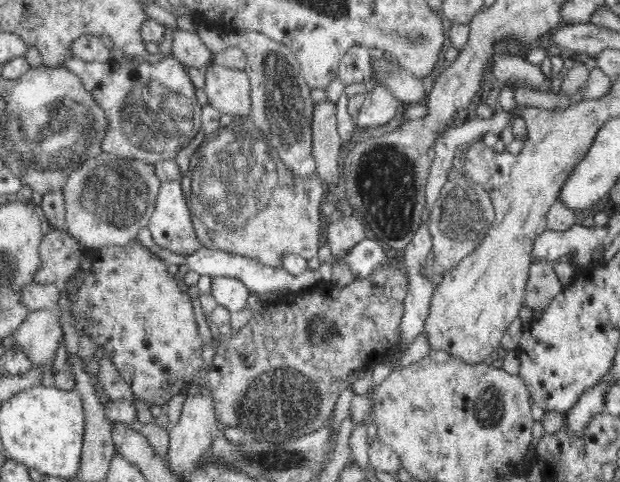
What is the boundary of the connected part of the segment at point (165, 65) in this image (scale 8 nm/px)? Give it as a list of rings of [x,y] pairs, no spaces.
[[[173,55],[157,63],[149,63],[145,58],[125,57],[90,62],[72,56],[61,66],[81,78],[85,90],[93,94],[109,119],[109,131],[105,131],[101,149],[112,160],[119,163],[139,160],[155,165],[174,159],[191,143],[201,127],[201,104],[195,97],[195,86],[185,65]]]

